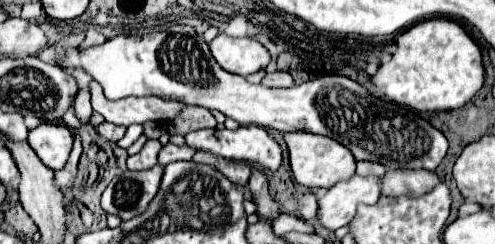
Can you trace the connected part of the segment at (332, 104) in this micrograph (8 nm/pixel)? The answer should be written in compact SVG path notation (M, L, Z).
M170 25L164 31L150 33L144 37L126 37L118 35L114 39L108 39L104 45L90 47L86 51L70 49L66 55L66 67L74 69L80 67L88 71L102 87L108 99L122 99L122 97L146 97L146 95L158 95L164 99L182 101L186 105L198 105L206 109L216 109L224 113L226 117L238 121L240 125L260 125L270 127L282 133L288 131L308 131L316 135L326 135L330 139L336 139L344 147L348 147L356 161L374 161L382 163L388 169L426 169L426 167L438 167L448 151L446 137L434 129L428 121L418 117L412 109L394 105L390 101L372 97L370 93L362 93L362 85L350 81L342 75L322 75L312 81L306 81L302 85L294 85L290 89L270 89L254 83L248 83L244 77L238 77L234 73L224 71L212 57L208 43L188 25Z

